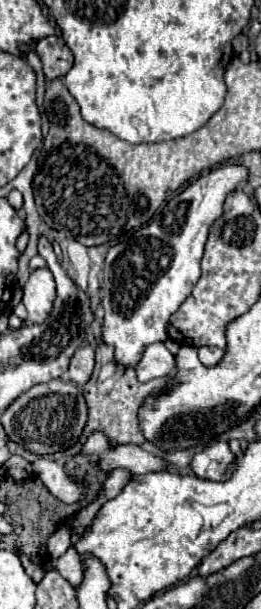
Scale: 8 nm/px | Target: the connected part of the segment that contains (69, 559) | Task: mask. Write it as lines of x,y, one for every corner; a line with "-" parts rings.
70,544
66,554
52,560
52,568
58,570
60,576
66,578
74,588
80,586
80,582
82,582
82,564
80,564
80,554
76,552
74,544

